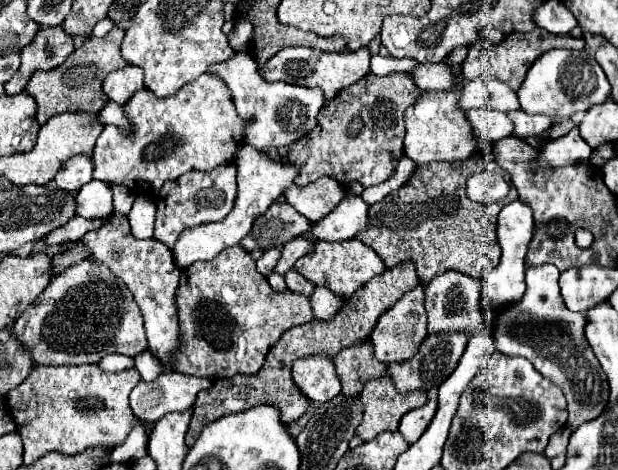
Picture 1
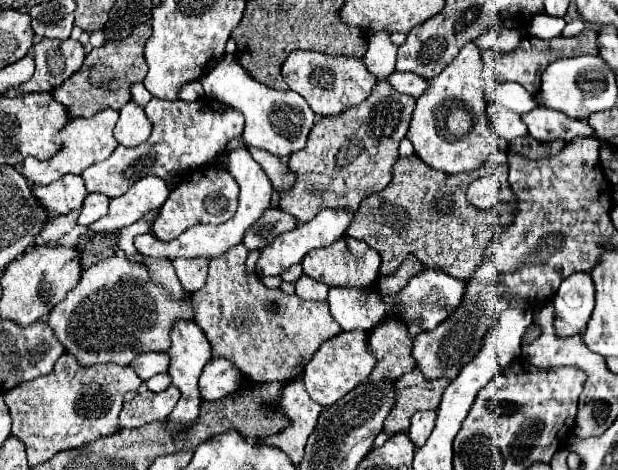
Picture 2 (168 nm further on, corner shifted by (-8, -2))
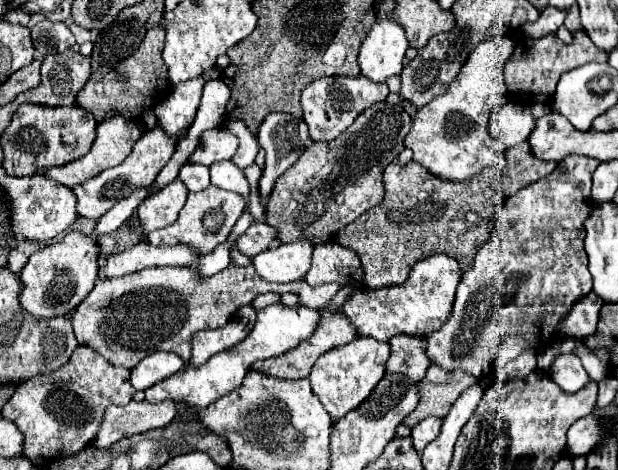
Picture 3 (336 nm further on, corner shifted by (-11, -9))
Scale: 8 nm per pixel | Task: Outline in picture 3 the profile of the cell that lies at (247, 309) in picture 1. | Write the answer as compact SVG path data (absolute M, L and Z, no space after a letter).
M323 310L321 312L321 318L319 318L319 328L315 328L315 332L307 338L307 340L301 340L291 352L285 352L283 356L277 356L277 358L267 358L267 360L257 360L251 370L257 370L257 372L263 372L265 376L275 376L275 378L281 378L281 380L301 380L301 378L307 378L315 360L337 348L337 346L343 346L343 344L349 344L351 340L357 338L357 332L355 328L351 328L349 320L339 314L339 312L331 312L331 310Z

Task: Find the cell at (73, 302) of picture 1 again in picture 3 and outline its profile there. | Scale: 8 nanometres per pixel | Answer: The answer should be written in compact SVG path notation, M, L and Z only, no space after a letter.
M231 262L225 270L205 278L203 282L191 268L147 268L147 270L139 270L139 272L127 274L127 276L115 278L115 280L111 280L111 278L97 280L93 290L87 294L87 298L75 308L75 312L71 316L71 324L75 330L77 342L81 346L89 346L91 350L99 352L113 366L125 366L131 370L145 356L159 352L159 350L175 352L187 362L191 356L191 336L195 332L225 326L241 306L251 304L253 298L263 292L279 292L279 294L295 292L303 306L321 310L331 302L331 298L337 294L339 288L341 288L339 284L325 284L325 286L313 288L305 280L297 280L297 282L289 282L289 284L269 284L255 272L253 264L243 268L243 266L237 266Z

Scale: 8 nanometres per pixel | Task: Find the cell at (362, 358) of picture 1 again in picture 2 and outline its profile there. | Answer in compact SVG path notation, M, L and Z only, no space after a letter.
M384 321L370 333L370 349L376 355L376 367L370 381L398 381L404 373L416 367L412 357L412 337L402 321Z

